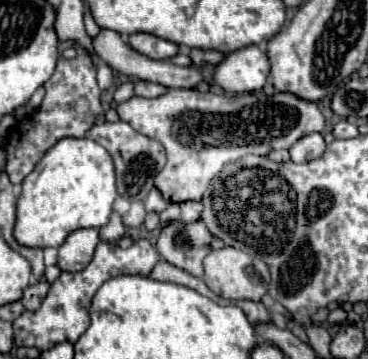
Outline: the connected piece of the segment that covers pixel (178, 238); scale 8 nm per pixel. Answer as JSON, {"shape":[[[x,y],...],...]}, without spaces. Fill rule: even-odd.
{"shape":[[[178,219],[178,221],[170,221],[162,227],[160,237],[156,241],[156,249],[158,249],[158,253],[164,261],[192,273],[194,277],[202,277],[204,275],[204,265],[202,263],[204,263],[204,257],[212,251],[212,247],[210,247],[212,239],[214,239],[214,235],[210,233],[210,229],[206,229],[202,219],[198,219],[194,223],[186,223],[182,219]]]}

